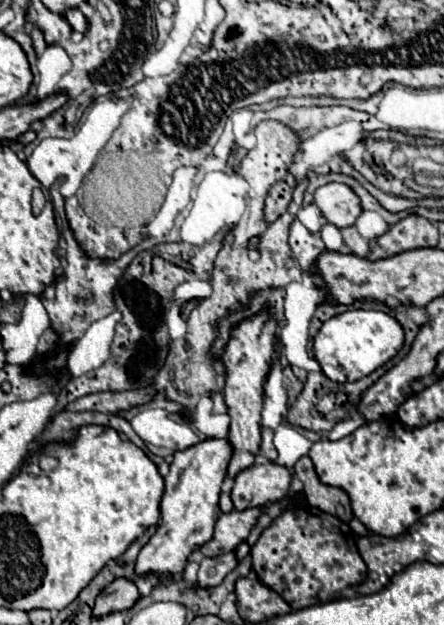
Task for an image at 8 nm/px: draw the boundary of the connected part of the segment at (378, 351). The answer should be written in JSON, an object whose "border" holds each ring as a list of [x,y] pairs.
{"border":[[[348,310],[326,320],[314,338],[314,354],[330,380],[354,382],[384,366],[404,344],[404,328],[380,310]]]}

